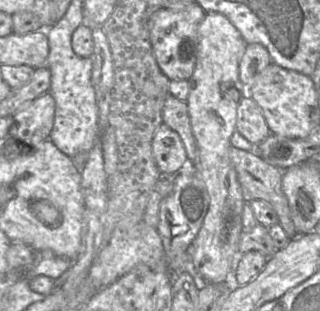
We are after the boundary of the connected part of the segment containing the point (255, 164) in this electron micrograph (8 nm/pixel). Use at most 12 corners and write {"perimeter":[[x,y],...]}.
{"perimeter":[[229,149],[246,203],[267,202],[297,235],[283,171],[255,151]]}

